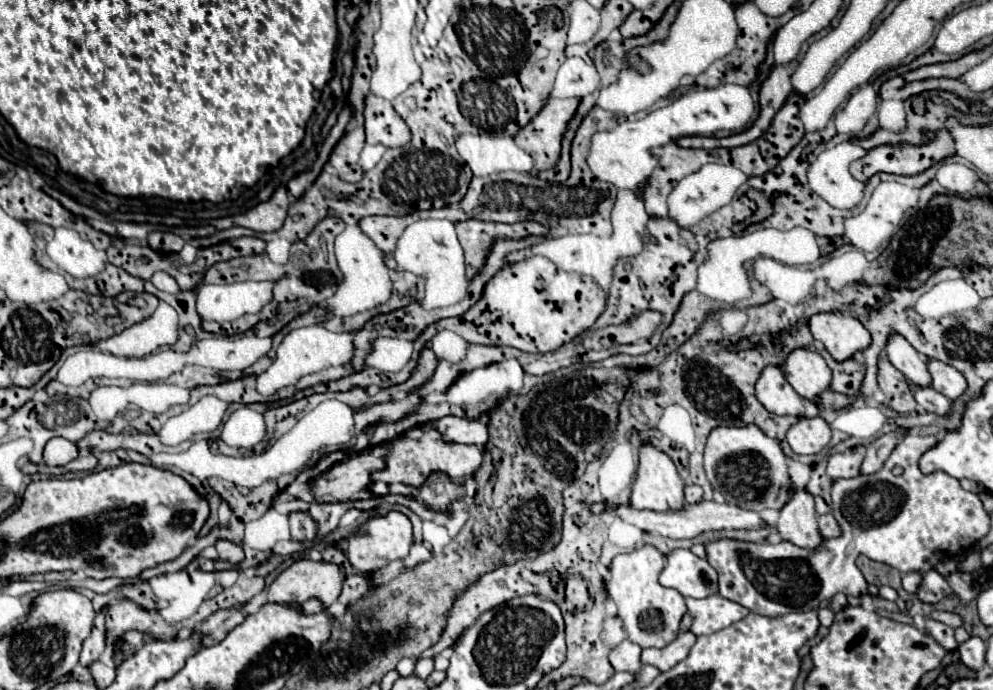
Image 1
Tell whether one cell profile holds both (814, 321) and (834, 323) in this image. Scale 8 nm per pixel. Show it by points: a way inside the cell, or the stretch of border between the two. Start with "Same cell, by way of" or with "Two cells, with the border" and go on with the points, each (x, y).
Same cell, by way of (826, 316)

